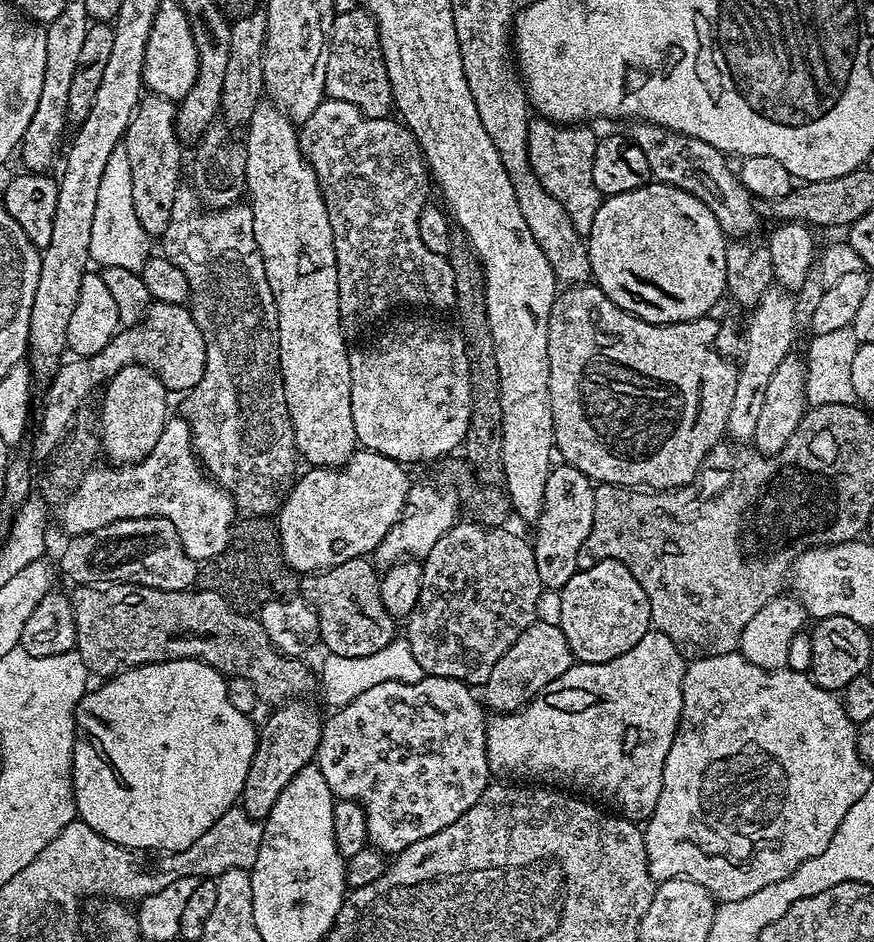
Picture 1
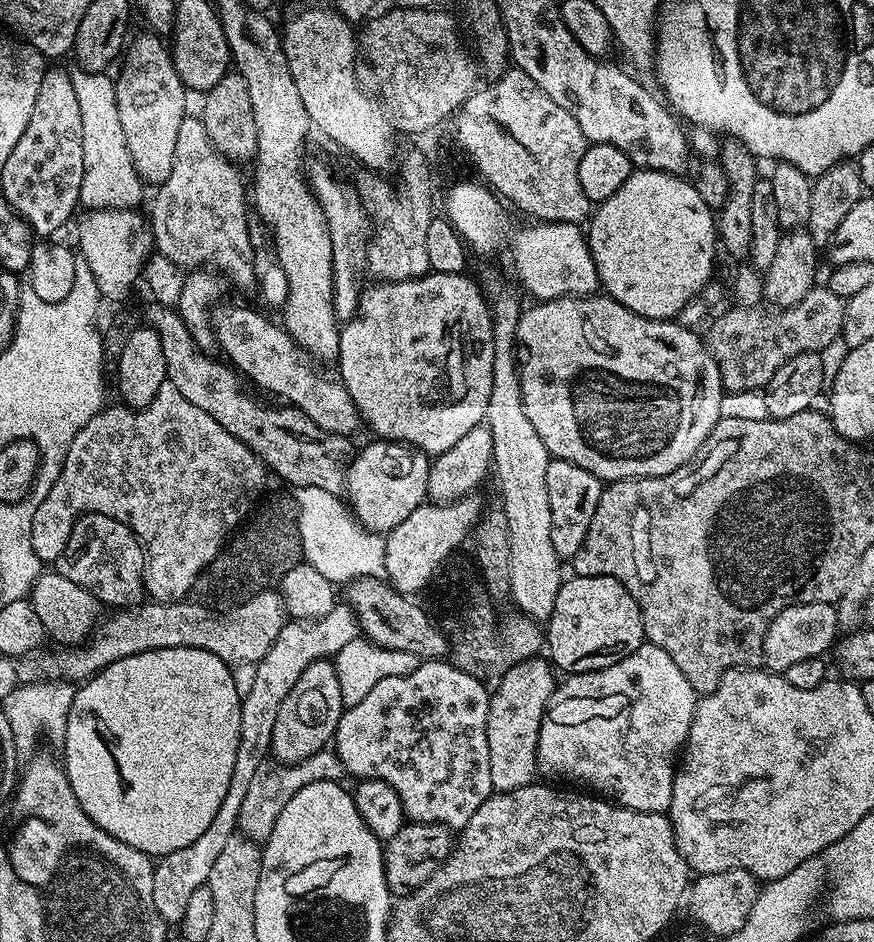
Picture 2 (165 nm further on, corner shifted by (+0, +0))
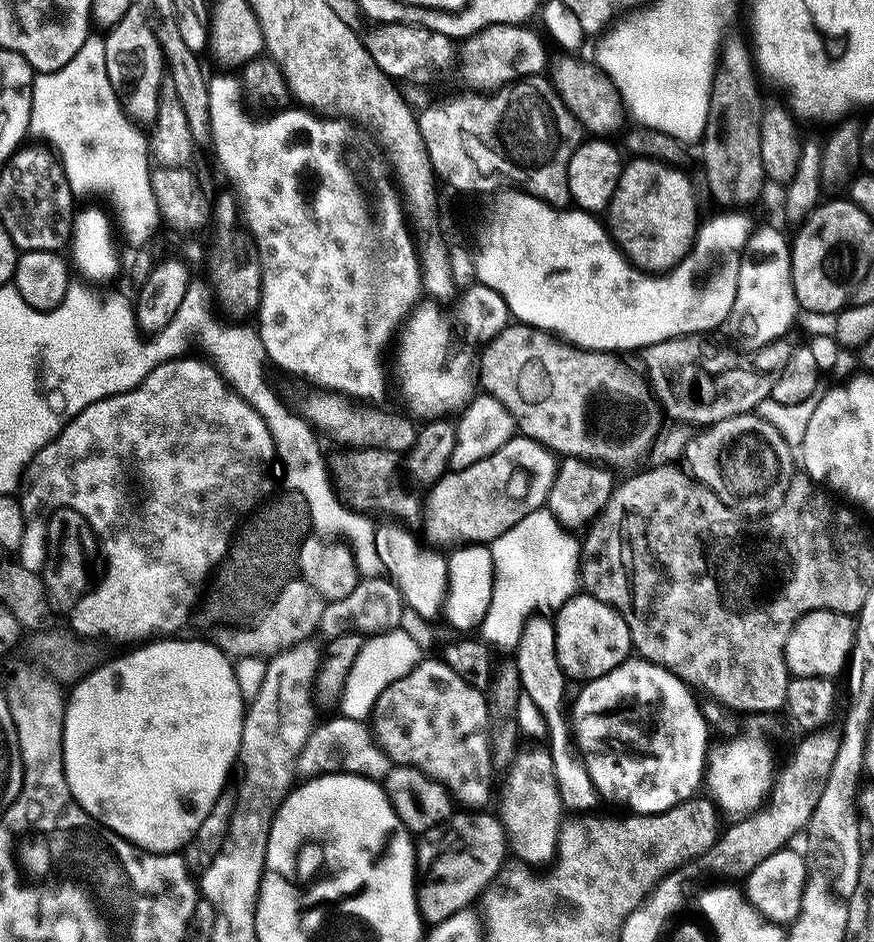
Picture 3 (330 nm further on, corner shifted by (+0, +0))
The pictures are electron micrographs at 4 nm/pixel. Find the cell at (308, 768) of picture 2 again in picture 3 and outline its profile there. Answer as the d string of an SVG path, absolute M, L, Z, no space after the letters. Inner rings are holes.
M339 714L333 716L333 720L328 720L325 724L317 723L313 727L300 752L294 756L301 777L311 778L329 776L331 772L349 772L355 776L364 776L367 780L383 781L394 765L375 744L371 729L365 721L351 720Z

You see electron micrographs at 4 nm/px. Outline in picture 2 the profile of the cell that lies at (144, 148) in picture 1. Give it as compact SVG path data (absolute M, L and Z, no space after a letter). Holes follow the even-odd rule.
M148 30L141 36L134 36L122 53L120 77L117 75L114 80L118 122L122 122L122 134L126 134L134 170L145 185L158 186L170 178L174 145L186 115L184 107L188 104L189 93L178 78L169 45Z

